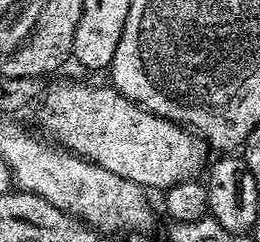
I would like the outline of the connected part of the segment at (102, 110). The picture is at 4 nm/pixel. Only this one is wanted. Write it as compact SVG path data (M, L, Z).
M54 84L47 92L45 89L37 105L39 126L63 149L104 166L104 170L112 170L112 174L120 174L120 178L128 178L147 190L165 190L176 182L199 175L202 163L203 168L207 163L208 153L201 136L132 103L113 86L105 87Z

